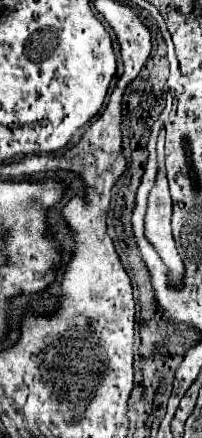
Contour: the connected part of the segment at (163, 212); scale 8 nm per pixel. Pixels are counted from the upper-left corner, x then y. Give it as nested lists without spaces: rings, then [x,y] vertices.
[[[160,133],[160,139],[158,139],[158,163],[160,163],[160,171],[158,171],[158,177],[156,177],[156,185],[154,189],[150,191],[150,199],[148,199],[148,211],[146,211],[146,237],[150,239],[150,243],[156,247],[156,251],[160,253],[160,257],[164,259],[164,263],[170,267],[170,281],[172,283],[178,283],[178,275],[182,275],[182,259],[176,251],[176,245],[174,245],[174,239],[172,239],[172,229],[170,229],[170,219],[172,219],[172,201],[170,201],[170,193],[168,193],[168,183],[166,183],[166,171],[164,171],[164,141],[162,141],[162,135]]]

